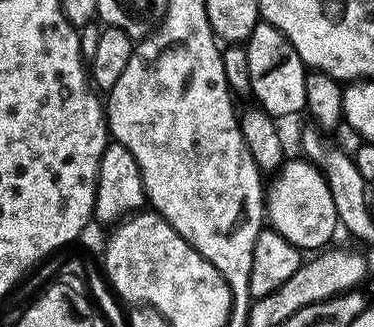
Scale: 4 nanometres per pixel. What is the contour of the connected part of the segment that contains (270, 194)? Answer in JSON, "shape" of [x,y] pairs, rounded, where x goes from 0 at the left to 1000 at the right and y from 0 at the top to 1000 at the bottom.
{"shape":[[[791,480],[743,511],[738,532],[746,535],[709,581],[709,667],[722,700],[762,722],[762,734],[797,752],[802,768],[853,771],[882,743],[874,737],[912,688],[861,520],[840,492],[810,492],[807,480]]]}

